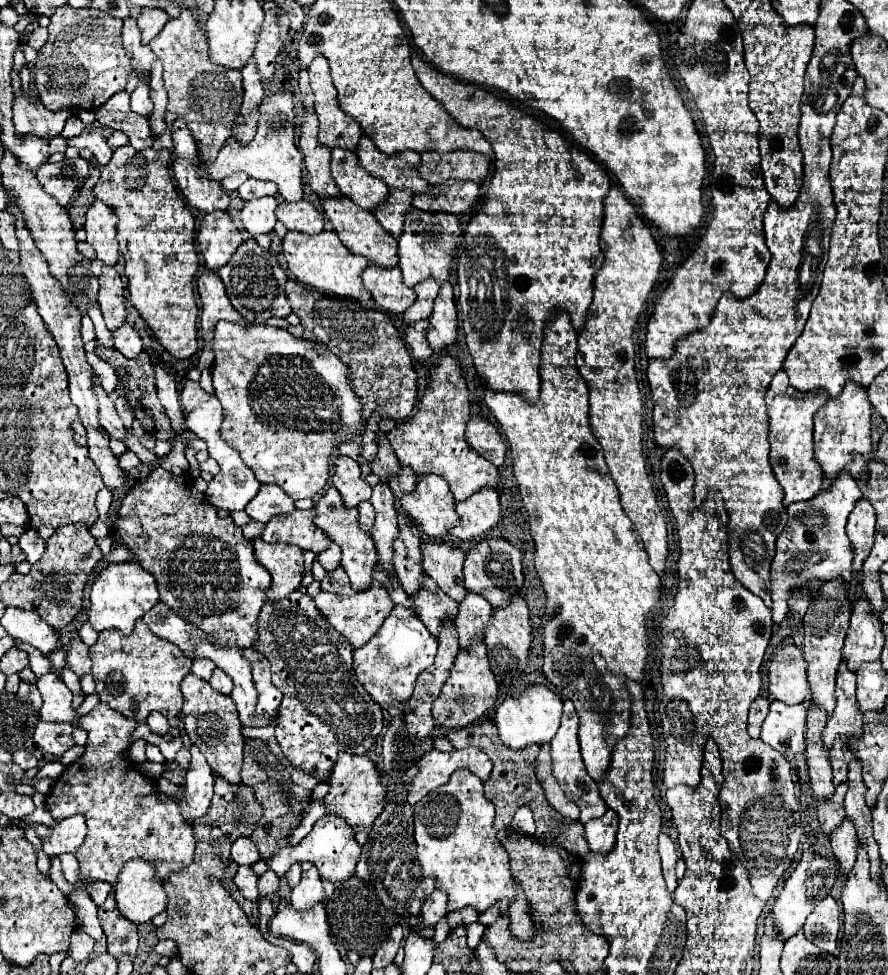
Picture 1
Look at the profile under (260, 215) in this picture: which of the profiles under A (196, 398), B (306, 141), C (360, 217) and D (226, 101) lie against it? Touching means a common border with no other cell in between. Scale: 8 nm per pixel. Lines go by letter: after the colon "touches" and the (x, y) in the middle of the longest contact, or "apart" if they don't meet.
A: apart
B: apart
C: apart
D: apart

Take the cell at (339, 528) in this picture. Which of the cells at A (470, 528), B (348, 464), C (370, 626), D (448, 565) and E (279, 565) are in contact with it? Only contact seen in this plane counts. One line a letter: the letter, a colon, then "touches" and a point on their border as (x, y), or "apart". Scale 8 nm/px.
A: apart
B: touches (342, 498)
C: touches (366, 589)
D: apart
E: apart

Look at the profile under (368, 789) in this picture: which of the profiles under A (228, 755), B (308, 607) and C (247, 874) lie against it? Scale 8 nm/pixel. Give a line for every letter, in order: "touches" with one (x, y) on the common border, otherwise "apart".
A: apart
B: touches (336, 758)
C: apart

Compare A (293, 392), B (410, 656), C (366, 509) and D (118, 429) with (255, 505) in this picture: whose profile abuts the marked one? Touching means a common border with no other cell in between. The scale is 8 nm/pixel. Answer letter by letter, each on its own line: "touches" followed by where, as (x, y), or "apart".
A: touches (281, 488)
B: apart
C: apart
D: apart

